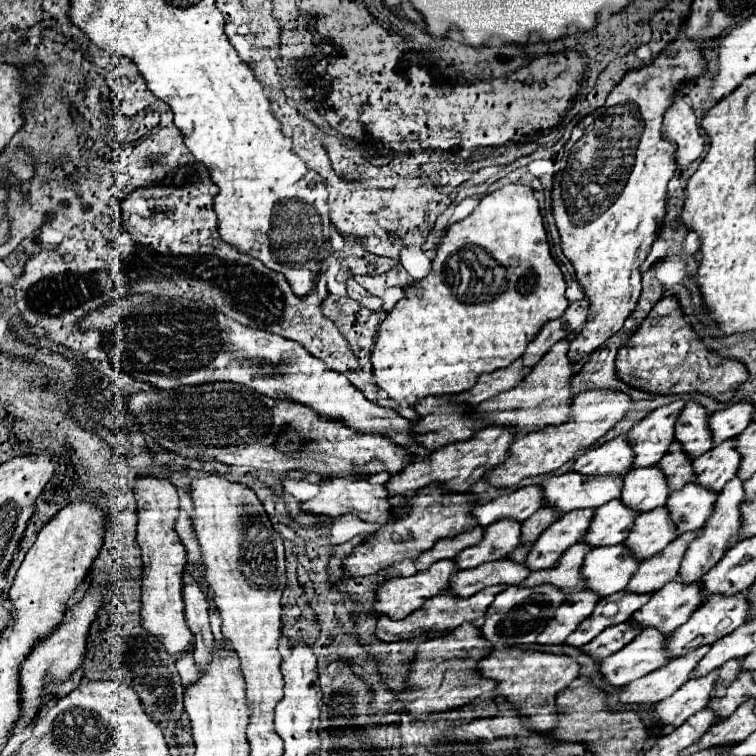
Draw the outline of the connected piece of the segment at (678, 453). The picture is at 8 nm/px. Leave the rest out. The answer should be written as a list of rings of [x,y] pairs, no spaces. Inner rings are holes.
[[[674,440],[670,444],[670,448],[666,450],[666,454],[658,462],[658,466],[666,474],[668,484],[670,484],[670,490],[680,490],[684,484],[694,482],[692,458],[682,450],[682,446],[680,446],[678,440]]]

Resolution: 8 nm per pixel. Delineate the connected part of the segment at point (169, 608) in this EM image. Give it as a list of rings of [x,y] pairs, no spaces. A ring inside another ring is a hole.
[[[152,474],[136,476],[134,496],[138,502],[138,544],[142,548],[142,626],[154,634],[166,650],[176,658],[188,650],[192,632],[184,622],[182,604],[182,572],[186,566],[186,548],[174,532],[174,520],[178,514],[178,490],[168,478]]]

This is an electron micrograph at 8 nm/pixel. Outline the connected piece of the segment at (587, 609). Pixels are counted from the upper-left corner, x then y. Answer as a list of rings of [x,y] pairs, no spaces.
[[[580,590],[576,594],[570,594],[566,602],[556,610],[554,618],[546,626],[546,630],[538,636],[538,644],[562,644],[564,638],[568,638],[582,620],[586,620],[594,606],[598,604],[600,596],[592,590]]]

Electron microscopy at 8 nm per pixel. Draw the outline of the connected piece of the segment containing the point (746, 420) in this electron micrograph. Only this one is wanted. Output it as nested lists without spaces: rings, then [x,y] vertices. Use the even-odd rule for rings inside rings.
[[[748,400],[736,402],[724,410],[718,410],[710,416],[710,430],[714,444],[720,444],[736,434],[740,434],[754,418],[754,404]]]

